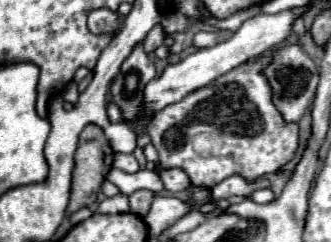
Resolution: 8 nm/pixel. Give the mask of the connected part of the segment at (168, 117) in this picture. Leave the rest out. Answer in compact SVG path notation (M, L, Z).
M261 56L253 62L245 62L231 72L219 76L213 84L203 86L187 94L183 100L159 110L147 126L151 144L159 152L159 166L183 168L191 178L191 184L209 188L235 174L247 180L255 180L265 174L273 174L281 166L285 166L295 156L295 150L299 146L299 126L295 122L285 122L281 112L275 108L271 84L263 74L267 64L271 64L271 56Z

